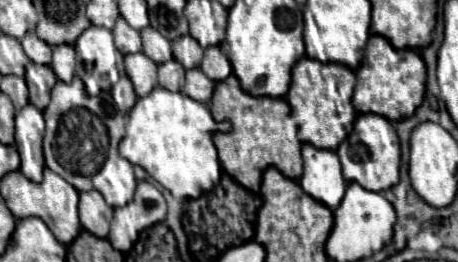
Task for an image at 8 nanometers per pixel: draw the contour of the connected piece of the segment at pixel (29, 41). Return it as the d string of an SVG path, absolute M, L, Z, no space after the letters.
M27 33L23 39L21 39L21 45L27 53L27 57L35 63L41 63L41 65L49 65L51 63L51 47L41 41L35 33Z

